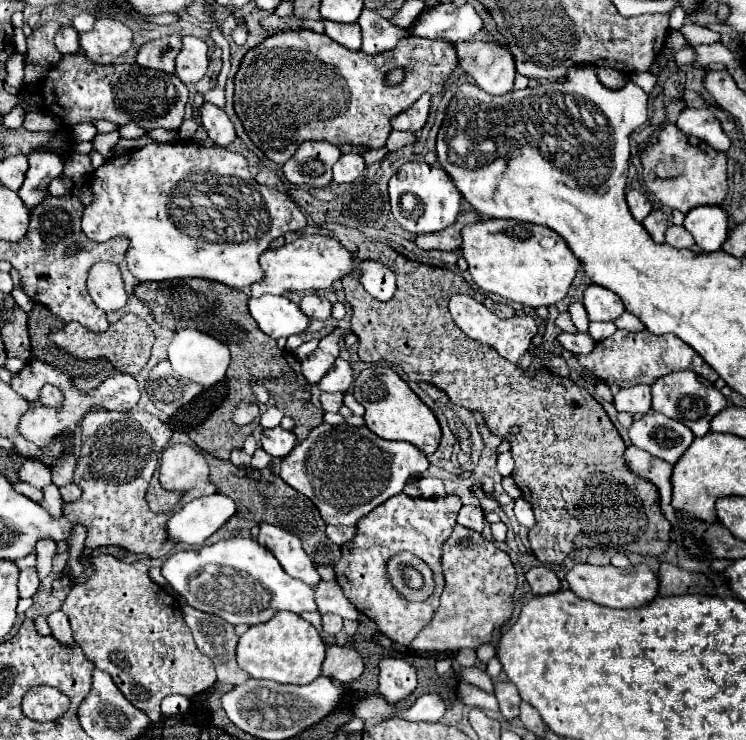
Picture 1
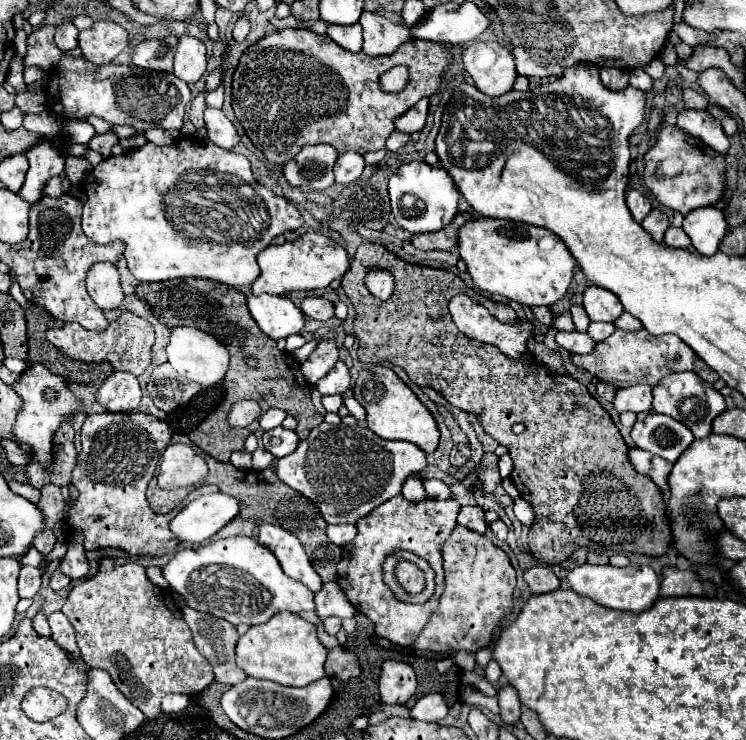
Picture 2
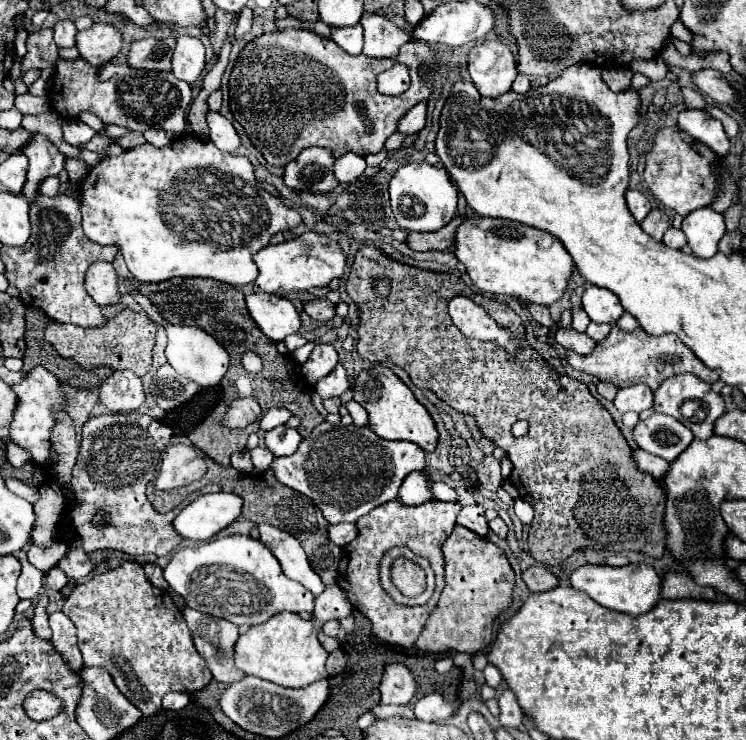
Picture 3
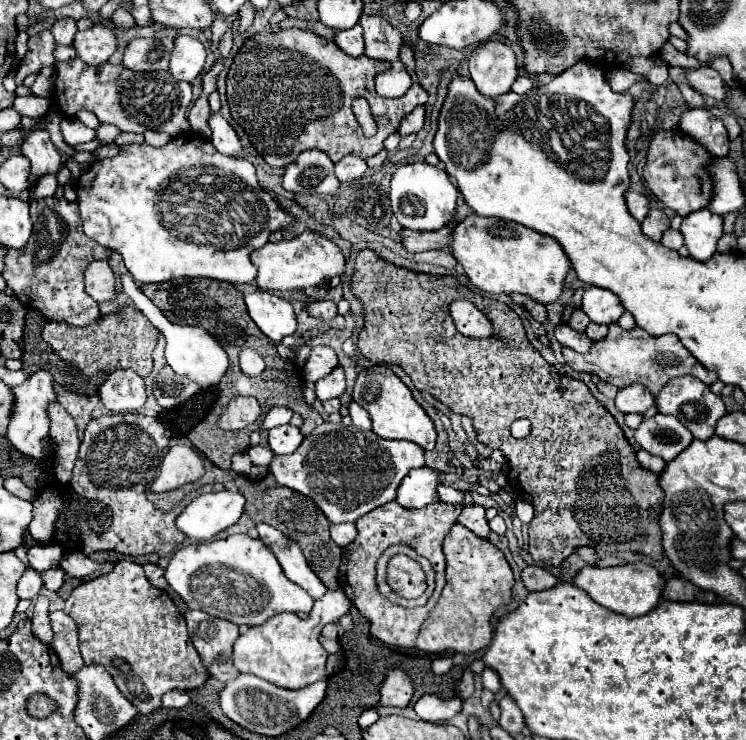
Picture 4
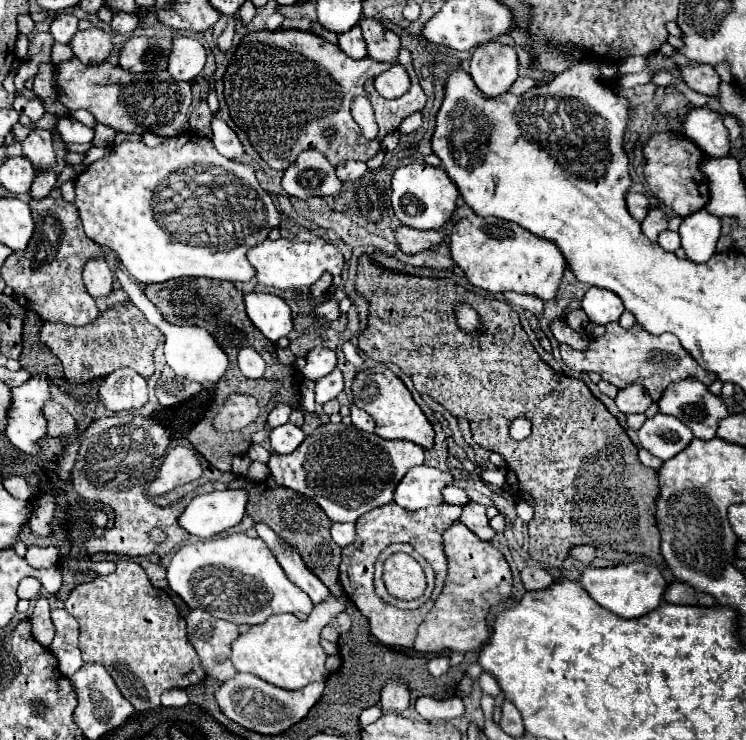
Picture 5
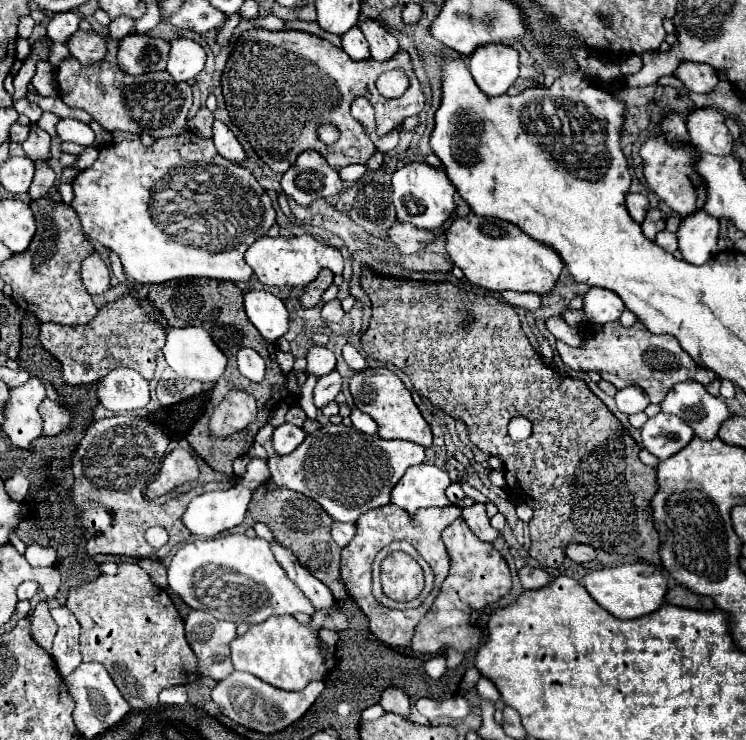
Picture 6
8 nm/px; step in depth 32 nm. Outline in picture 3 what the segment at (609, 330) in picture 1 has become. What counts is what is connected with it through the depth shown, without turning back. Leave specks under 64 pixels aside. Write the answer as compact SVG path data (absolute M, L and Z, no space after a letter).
M590 322L590 324L588 324L588 330L586 330L586 334L588 334L592 340L596 340L596 342L604 340L604 338L608 336L608 332L610 332L610 324L596 324L596 322Z

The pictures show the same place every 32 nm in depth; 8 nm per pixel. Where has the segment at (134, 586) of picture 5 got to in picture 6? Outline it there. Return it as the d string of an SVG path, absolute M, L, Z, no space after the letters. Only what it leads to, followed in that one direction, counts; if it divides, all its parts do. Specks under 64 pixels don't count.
M120 564L116 576L102 574L92 582L70 588L66 606L82 626L82 660L104 664L132 708L154 708L162 688L188 684L198 678L196 658L184 638L180 614L168 594L154 586L138 564Z

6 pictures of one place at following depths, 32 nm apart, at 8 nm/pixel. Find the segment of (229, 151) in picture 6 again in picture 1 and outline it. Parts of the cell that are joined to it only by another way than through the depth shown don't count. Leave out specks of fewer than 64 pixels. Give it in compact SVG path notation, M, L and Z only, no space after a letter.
M204 104L202 106L202 124L208 130L208 136L218 146L228 148L234 144L236 130L234 130L234 124L230 122L230 118L224 114L224 110L220 110L212 104Z

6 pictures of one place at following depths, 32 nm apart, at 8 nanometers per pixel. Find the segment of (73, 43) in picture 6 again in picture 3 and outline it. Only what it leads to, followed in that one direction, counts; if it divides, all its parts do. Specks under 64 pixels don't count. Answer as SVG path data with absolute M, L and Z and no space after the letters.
M94 24L92 28L76 34L76 48L80 58L92 66L110 62L110 58L122 48L122 38L112 24Z

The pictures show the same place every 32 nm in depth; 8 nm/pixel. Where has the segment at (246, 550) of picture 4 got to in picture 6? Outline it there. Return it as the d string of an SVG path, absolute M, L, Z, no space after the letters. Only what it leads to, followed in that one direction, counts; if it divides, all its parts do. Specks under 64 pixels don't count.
M226 534L184 544L168 566L168 584L190 608L206 610L216 620L234 624L258 624L270 616L296 612L312 616L316 612L304 592L276 562L270 544L262 538L248 538L246 534Z

